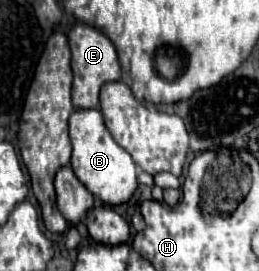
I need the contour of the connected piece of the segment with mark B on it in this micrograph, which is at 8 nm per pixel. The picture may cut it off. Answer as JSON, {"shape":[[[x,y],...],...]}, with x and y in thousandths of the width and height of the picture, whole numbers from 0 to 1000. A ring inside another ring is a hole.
{"shape":[[[347,399],[347,406],[293,406],[270,428],[270,517],[278,517],[278,620],[309,672],[363,716],[378,723],[402,753],[448,760],[486,745],[525,686],[525,605],[510,576],[432,509],[417,472],[402,465],[402,428],[386,406]]]}

